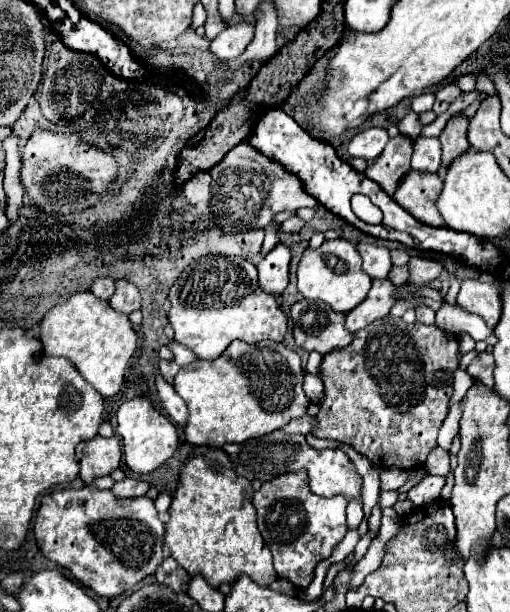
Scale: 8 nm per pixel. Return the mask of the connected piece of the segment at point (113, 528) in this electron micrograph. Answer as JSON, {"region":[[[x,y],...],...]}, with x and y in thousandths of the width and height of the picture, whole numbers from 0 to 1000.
{"region":[[[124,797],[80,814],[80,827],[69,846],[69,882],[84,908],[100,918],[127,925],[159,954],[178,961],[194,974],[229,974],[257,964],[273,948],[300,938],[320,915],[320,853],[304,833],[300,817],[273,814],[225,814],[214,801],[190,797]]]}

